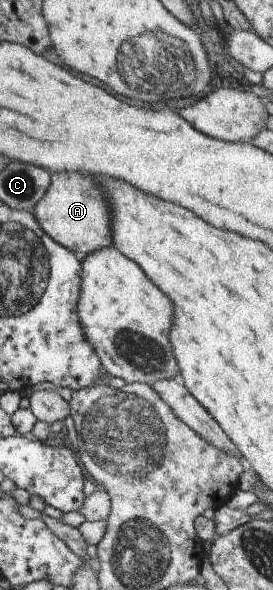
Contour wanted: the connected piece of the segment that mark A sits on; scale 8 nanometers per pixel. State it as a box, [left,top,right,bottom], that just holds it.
[32,174,113,261]

